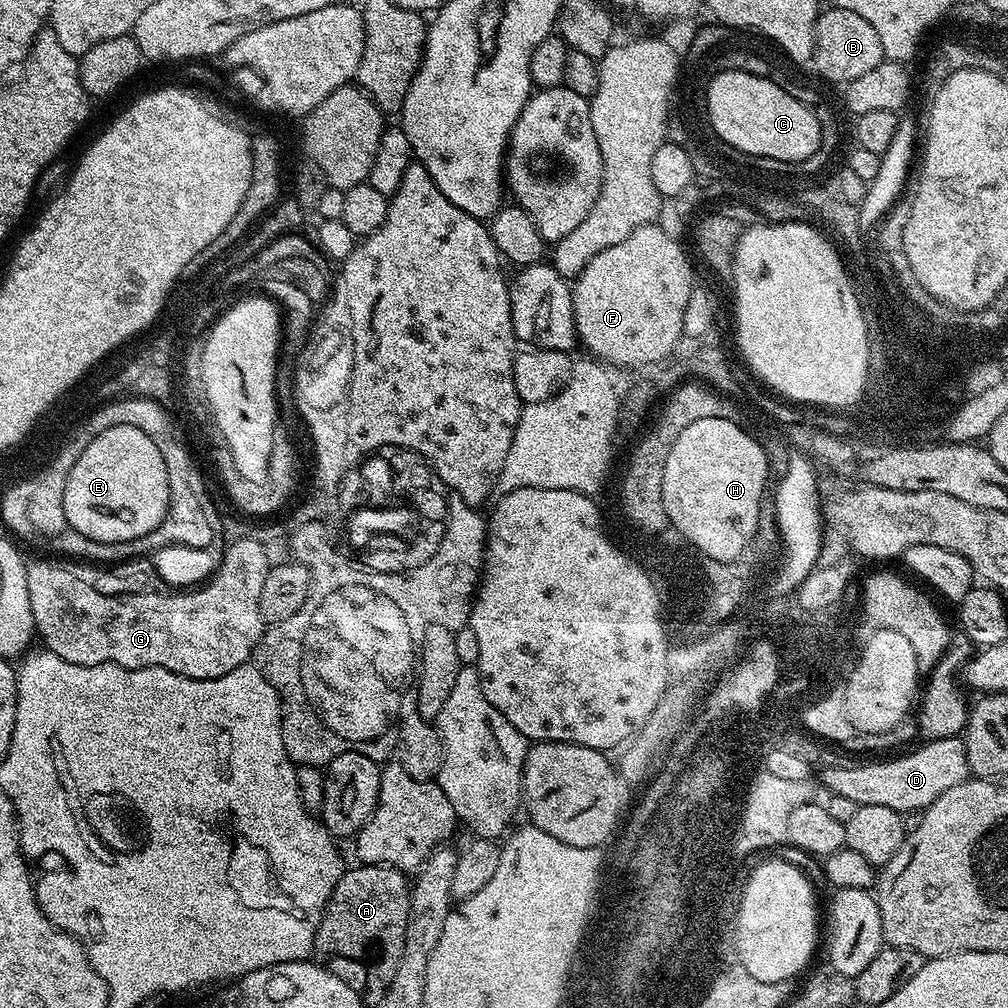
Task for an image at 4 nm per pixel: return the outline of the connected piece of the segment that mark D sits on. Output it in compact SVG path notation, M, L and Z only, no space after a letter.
M960 736L930 740L919 745L917 752L900 756L897 760L884 760L881 764L856 764L849 767L823 769L824 784L833 796L850 798L857 806L890 806L901 814L916 814L931 806L938 794L946 794L950 786L958 786L969 779L968 759L964 741Z

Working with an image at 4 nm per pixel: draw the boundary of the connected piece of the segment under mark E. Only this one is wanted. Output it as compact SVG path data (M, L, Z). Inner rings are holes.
M116 425L98 434L98 438L82 450L66 478L64 509L72 531L86 534L86 538L94 538L94 542L130 542L150 534L150 530L160 525L168 509L166 465L158 446L142 430L130 425Z

